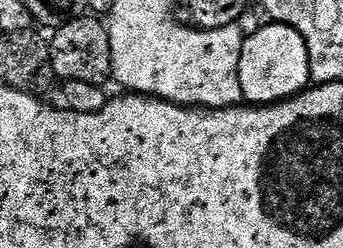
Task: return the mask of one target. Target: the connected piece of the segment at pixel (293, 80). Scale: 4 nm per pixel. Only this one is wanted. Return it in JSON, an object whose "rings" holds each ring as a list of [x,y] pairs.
{"rings":[[[266,23],[263,29],[247,36],[240,51],[240,87],[243,102],[274,105],[294,97],[311,84],[310,56],[304,39],[291,25]]]}

